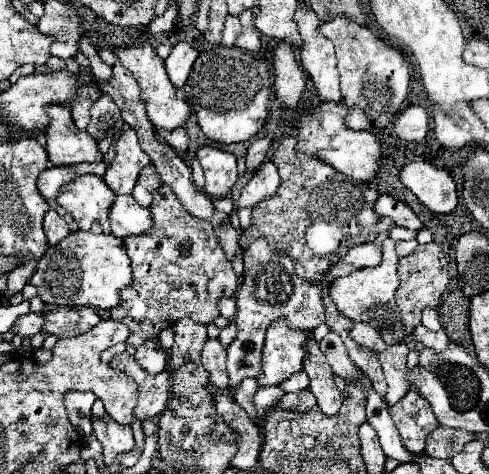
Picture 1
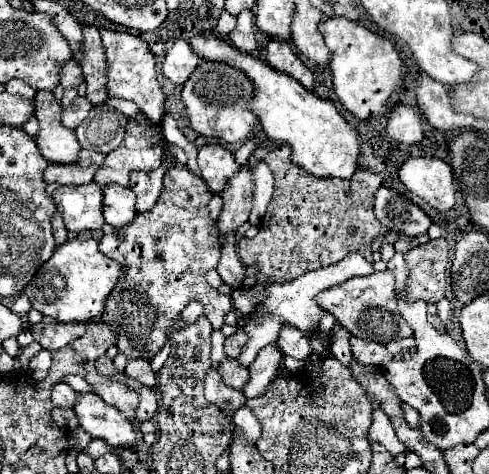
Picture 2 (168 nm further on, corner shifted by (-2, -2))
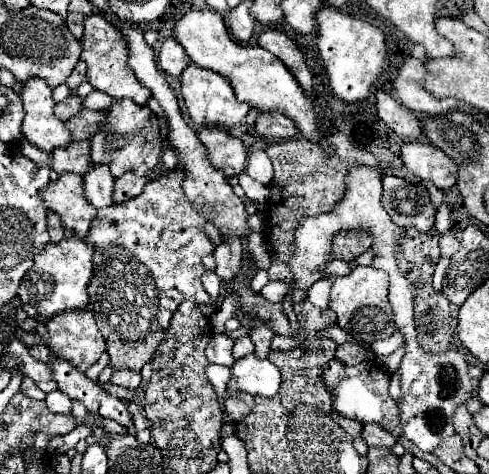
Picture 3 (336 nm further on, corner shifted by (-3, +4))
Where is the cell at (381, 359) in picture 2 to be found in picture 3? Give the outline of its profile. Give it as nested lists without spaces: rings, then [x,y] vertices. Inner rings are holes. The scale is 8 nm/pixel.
[[[343,343],[343,345],[339,345],[337,351],[335,351],[335,359],[341,361],[341,363],[345,363],[345,365],[357,365],[357,363],[361,363],[361,361],[365,359],[365,353],[367,353],[367,351],[369,351],[369,349],[363,347],[363,345]]]

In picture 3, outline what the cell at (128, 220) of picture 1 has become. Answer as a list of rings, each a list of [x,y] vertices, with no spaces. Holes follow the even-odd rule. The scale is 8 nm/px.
[[[91,165],[89,173],[83,175],[83,193],[87,201],[93,203],[93,207],[97,209],[113,205],[113,197],[111,197],[113,185],[115,185],[115,179],[109,167],[105,165]]]

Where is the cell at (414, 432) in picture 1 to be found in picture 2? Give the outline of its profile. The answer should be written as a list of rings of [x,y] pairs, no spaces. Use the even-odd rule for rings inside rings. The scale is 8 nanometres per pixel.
[[[374,409],[374,413],[372,413],[372,427],[370,427],[368,439],[370,439],[370,441],[378,441],[378,443],[384,445],[392,455],[406,453],[404,443],[396,437],[394,427],[390,427],[388,417],[386,417],[380,409]]]

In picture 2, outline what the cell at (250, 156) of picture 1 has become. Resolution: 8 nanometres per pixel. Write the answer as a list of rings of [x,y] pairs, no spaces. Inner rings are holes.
[[[246,163],[240,171],[228,181],[228,187],[222,191],[224,209],[216,221],[220,235],[226,231],[236,231],[244,221],[248,221],[252,199],[254,199],[254,171],[252,165]]]

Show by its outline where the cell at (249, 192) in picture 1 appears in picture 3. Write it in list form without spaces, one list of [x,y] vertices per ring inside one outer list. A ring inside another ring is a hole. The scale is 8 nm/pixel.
[[[253,151],[249,155],[249,161],[247,161],[247,169],[245,169],[253,179],[269,185],[271,179],[273,179],[273,167],[271,167],[271,161],[267,157],[265,151]]]

